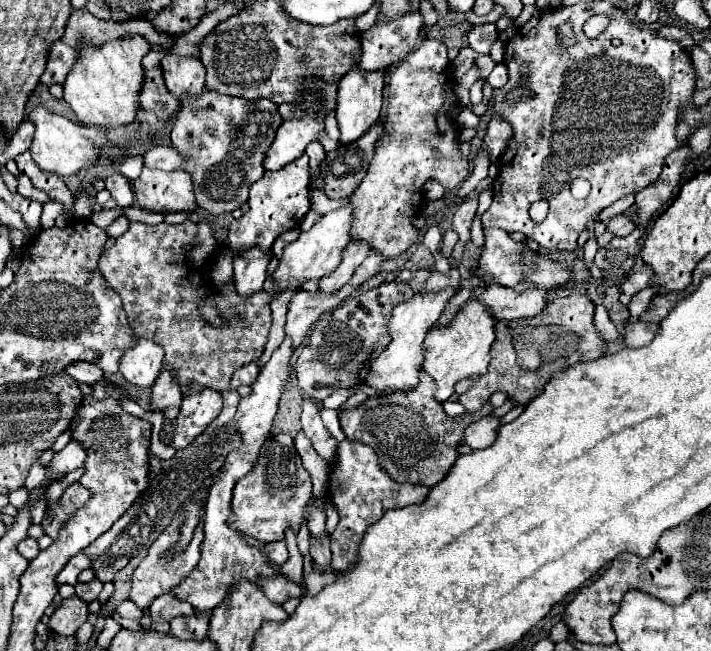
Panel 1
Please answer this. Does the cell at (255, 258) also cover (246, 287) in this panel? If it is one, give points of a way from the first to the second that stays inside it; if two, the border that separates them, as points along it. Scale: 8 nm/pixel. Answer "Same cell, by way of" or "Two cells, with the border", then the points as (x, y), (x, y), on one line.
Same cell, by way of (251, 273)

